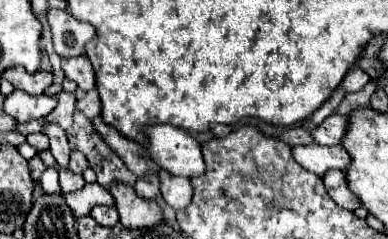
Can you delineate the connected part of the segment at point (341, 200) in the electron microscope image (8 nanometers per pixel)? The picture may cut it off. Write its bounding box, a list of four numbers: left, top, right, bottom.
[323,169,361,211]

